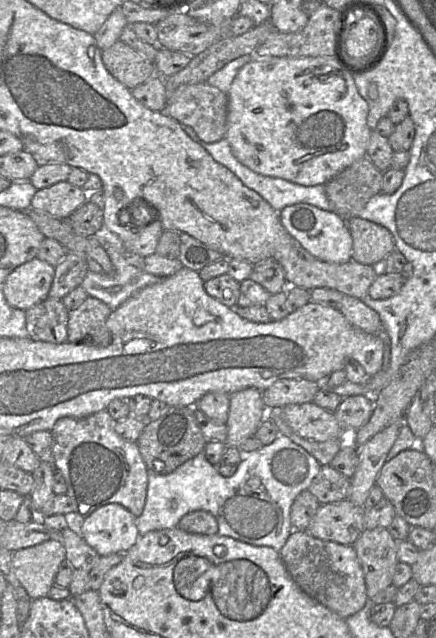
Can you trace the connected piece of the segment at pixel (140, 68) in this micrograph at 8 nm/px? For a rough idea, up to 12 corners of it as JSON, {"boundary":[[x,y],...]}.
{"boundary":[[120,40],[102,50],[108,72],[130,90],[156,74]]}

